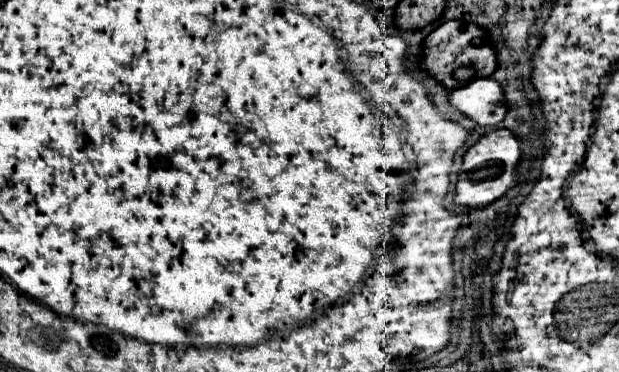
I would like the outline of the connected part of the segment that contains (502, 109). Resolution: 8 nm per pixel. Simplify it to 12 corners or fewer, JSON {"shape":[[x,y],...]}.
{"shape":[[492,77],[472,79],[450,103],[478,125],[498,125],[508,103]]}

